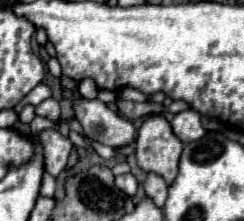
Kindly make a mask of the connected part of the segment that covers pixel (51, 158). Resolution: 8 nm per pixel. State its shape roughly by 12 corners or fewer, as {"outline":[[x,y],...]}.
{"outline":[[41,131],[45,171],[57,177],[67,165],[71,141]]}

